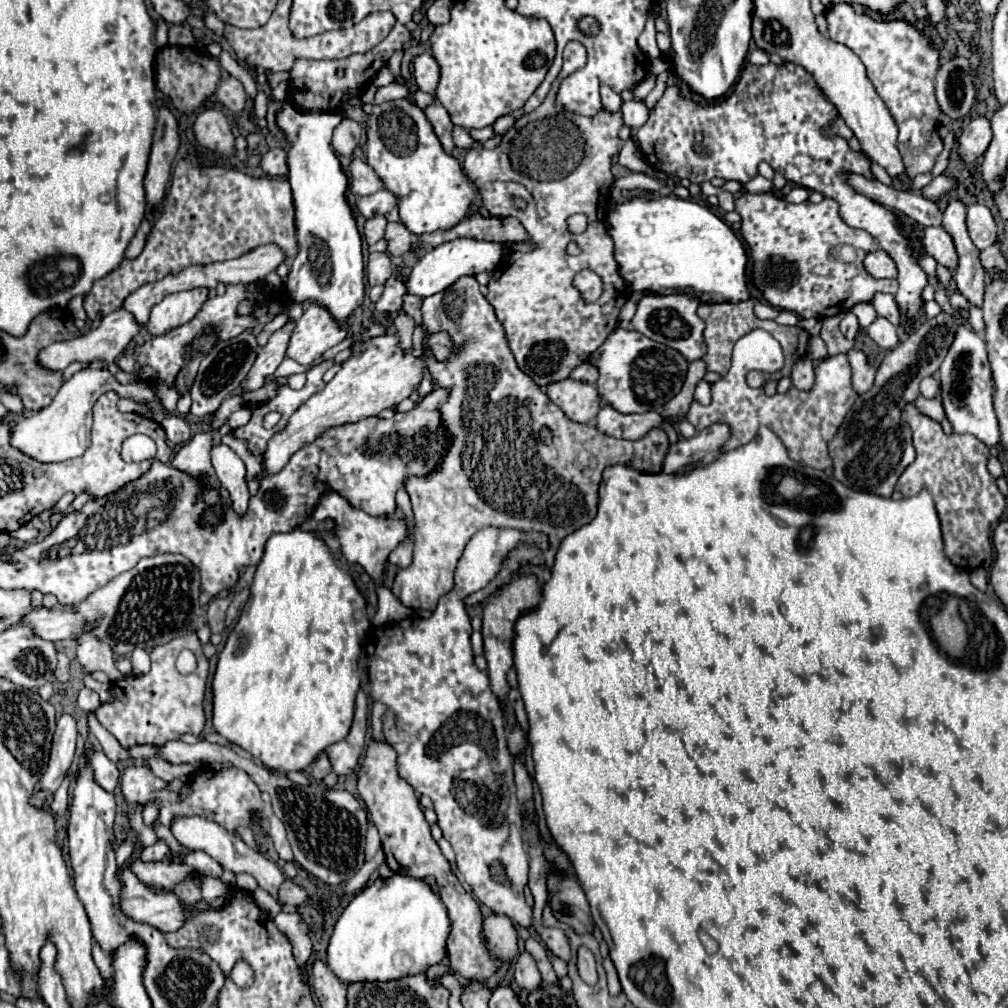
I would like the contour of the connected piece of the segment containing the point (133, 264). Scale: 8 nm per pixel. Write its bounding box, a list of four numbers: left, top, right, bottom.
[84,160,296,320]

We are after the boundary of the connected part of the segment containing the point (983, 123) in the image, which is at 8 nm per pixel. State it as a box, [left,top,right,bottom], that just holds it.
[958,116,992,164]

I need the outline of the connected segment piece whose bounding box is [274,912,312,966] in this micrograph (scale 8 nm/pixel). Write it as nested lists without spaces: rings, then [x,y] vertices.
[[[280,912],[278,916],[274,916],[274,922],[290,938],[298,964],[306,966],[308,958],[312,954],[312,940],[308,934],[308,924],[300,918],[298,912],[290,912],[290,914]]]

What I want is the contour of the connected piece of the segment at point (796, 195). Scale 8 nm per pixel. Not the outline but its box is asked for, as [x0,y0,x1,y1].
[785,186,810,203]

